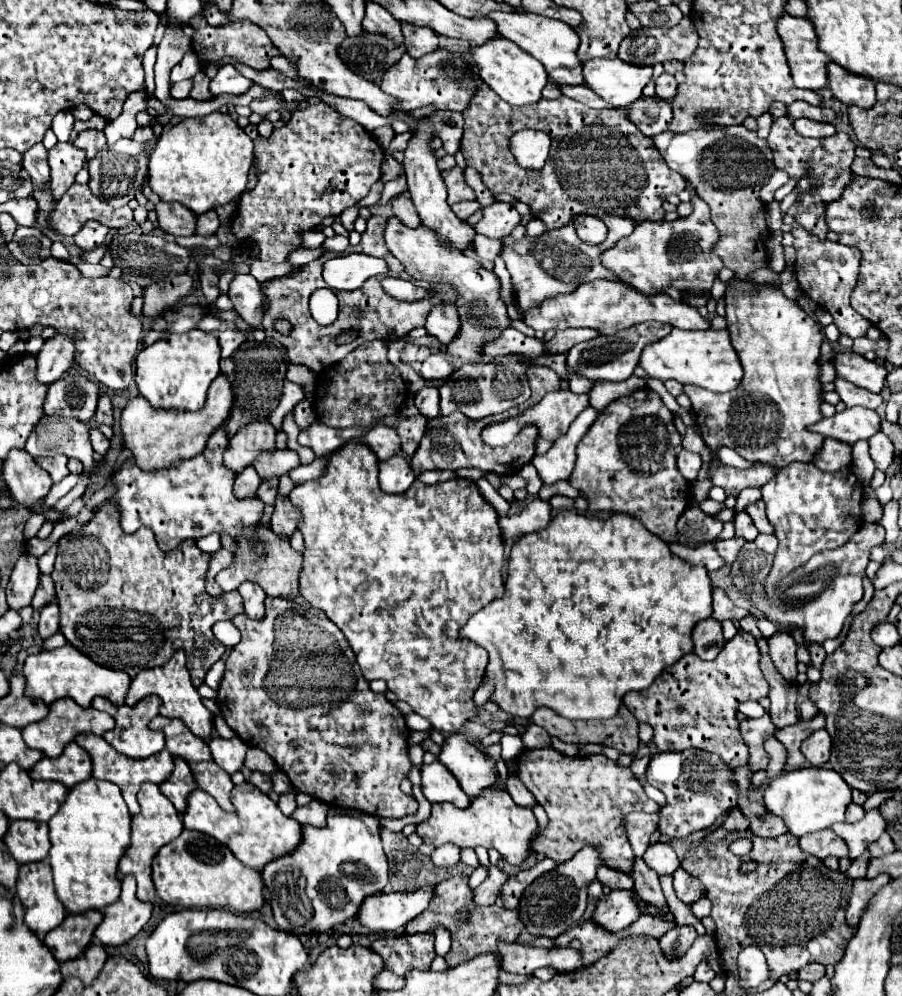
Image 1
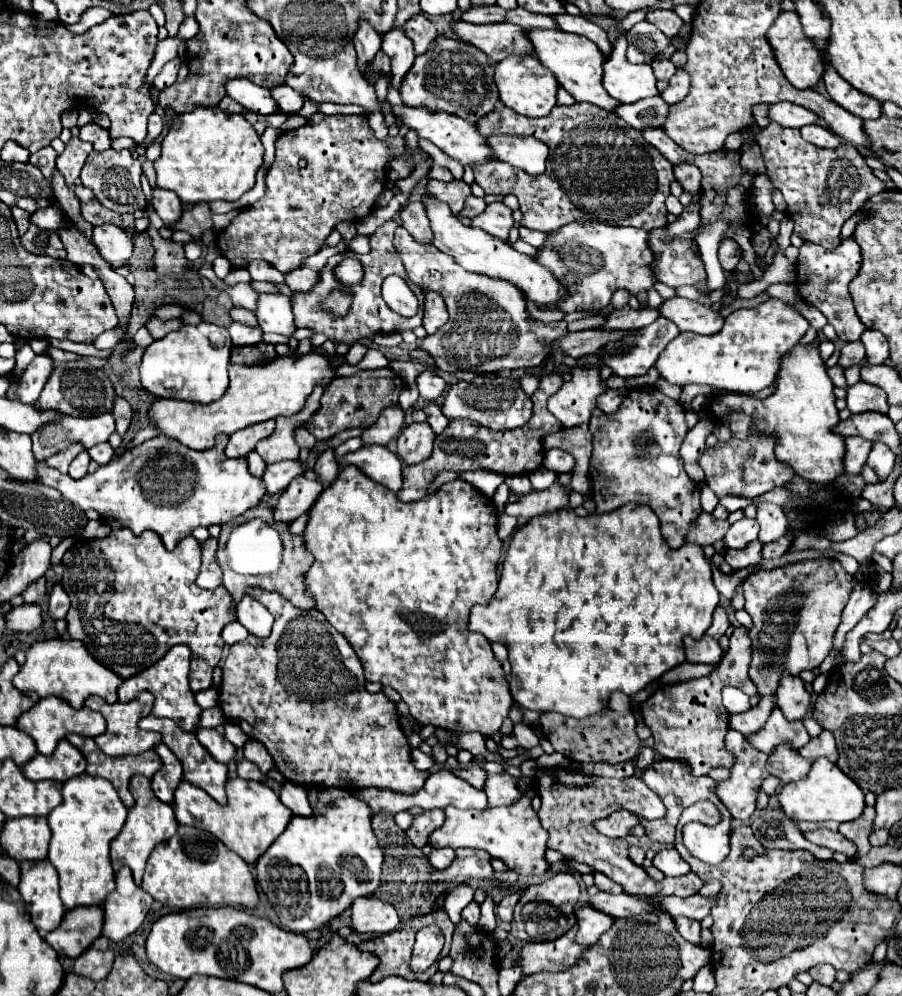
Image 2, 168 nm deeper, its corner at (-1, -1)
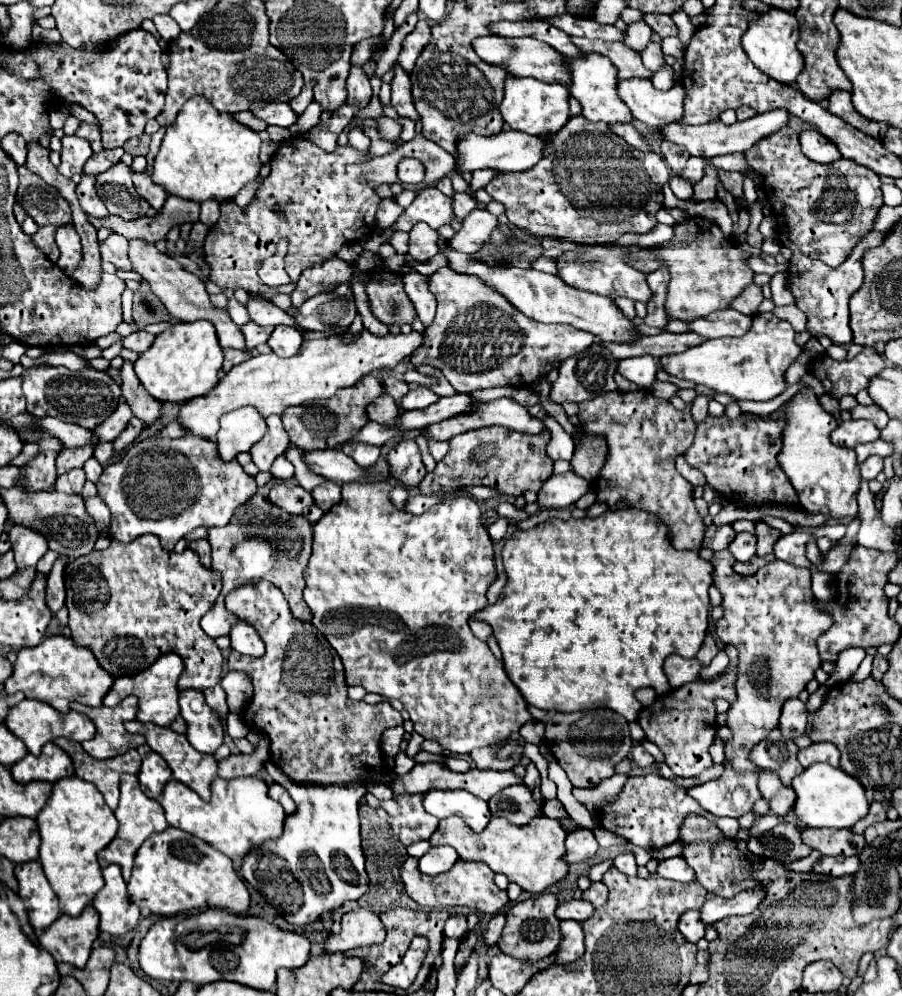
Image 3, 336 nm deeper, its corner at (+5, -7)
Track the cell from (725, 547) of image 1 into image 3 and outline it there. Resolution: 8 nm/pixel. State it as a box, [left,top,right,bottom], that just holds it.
[733,554,775,574]

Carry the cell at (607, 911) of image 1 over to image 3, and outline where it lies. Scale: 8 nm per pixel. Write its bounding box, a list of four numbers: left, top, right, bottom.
[557,920,583,964]

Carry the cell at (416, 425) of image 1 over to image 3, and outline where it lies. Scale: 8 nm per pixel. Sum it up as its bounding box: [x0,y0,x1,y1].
[387,440,427,486]

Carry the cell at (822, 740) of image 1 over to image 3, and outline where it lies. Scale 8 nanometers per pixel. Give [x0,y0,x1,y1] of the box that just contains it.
[799,742,839,768]

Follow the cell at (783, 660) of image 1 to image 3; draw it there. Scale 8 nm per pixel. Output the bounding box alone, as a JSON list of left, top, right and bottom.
[779,698,809,740]

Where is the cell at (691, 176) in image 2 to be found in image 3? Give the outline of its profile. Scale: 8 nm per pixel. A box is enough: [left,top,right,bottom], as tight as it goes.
[661,140,689,176]

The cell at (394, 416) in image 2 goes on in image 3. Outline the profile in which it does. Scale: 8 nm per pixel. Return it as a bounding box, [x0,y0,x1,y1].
[367,392,401,426]

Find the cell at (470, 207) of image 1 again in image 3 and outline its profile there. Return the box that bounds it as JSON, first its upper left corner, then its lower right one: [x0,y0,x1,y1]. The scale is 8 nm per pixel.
[453,194,477,220]

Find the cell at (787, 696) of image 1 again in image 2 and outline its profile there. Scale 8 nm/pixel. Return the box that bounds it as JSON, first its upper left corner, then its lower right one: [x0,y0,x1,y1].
[745,708,809,754]

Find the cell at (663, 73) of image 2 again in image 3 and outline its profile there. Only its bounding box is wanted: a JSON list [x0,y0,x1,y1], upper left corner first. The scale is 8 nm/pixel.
[641,42,665,72]

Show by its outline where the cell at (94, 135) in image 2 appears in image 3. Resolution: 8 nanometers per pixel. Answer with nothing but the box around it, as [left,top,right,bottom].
[75,122,103,152]

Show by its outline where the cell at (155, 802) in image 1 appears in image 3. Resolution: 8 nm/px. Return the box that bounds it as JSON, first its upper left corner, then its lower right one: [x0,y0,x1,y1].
[99,774,169,882]

